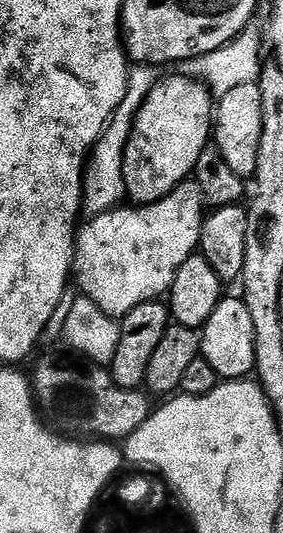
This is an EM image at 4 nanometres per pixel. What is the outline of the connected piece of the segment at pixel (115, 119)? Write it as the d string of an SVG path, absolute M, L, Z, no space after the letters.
M149 66L130 67L127 94L123 94L123 102L119 102L115 114L105 127L105 133L97 139L96 144L93 145L93 151L87 157L85 176L81 179L81 210L86 217L92 218L104 212L110 212L111 209L122 203L125 196L123 158L135 118L139 114L147 94L151 94L154 84L159 79L158 73L153 72L156 71Z

